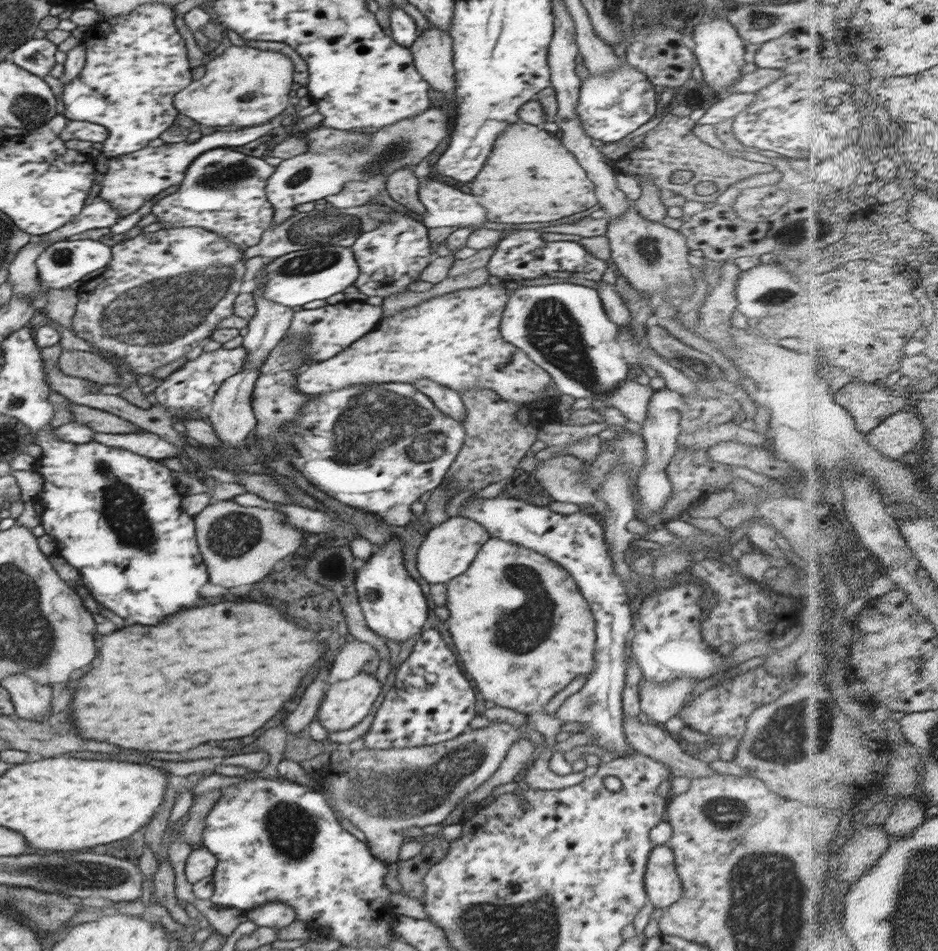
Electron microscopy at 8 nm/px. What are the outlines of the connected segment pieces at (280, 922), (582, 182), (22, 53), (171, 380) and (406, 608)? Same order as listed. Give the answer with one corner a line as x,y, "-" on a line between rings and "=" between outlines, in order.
266,901
260,906
254,906
247,911
248,920
254,921
259,927
284,928
297,919
297,910
289,904
280,901
=
520,120
507,126
494,141
484,168
469,184
471,193
479,197
487,212
487,220
500,224
528,224
528,222
552,222
578,212
584,212
599,204
595,184
580,166
576,157
556,137
539,125
531,125
=
46,37
22,41
20,46
10,53
10,60
20,68
44,78
51,74
57,64
54,59
57,45
=
242,345
233,349
221,347
211,352
203,351
198,358
188,360
184,366
164,379
162,384
153,391
154,398
166,408
175,408
175,410
186,408
207,412
219,386
222,386
227,378
242,371
248,355
247,350
=
391,539
382,545
378,552
372,553
365,564
355,573
357,600
361,607
360,612
365,617
366,625
379,636
398,643
408,640
416,633
420,633
426,618
428,618
428,605
426,604
426,598
422,595
420,585
408,575
408,571
404,567
402,547
400,539

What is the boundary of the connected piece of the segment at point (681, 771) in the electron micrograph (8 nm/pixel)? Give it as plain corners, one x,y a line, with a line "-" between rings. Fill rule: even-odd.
626,714
622,716
622,728
624,730
624,736
626,736
626,742
630,744
635,753
642,754
646,757
650,757
658,762
663,762
668,768
672,777
687,777
692,780
693,778
706,778
706,776
712,776
716,774
708,764
699,758
691,757
683,751
681,747
682,742
680,739
664,730
662,726
655,723
642,724
638,721
638,718
626,717

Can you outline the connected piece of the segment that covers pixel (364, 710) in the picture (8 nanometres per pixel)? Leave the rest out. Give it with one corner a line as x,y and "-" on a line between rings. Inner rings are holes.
360,671
356,676
348,680
339,680
328,688
324,702
320,704
316,714
316,720
327,732
339,732
339,730
349,730
358,725
369,714
374,702
378,700
380,692
384,690
382,683
374,673

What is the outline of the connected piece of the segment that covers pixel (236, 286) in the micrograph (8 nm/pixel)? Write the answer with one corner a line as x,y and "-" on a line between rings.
203,228
161,229
131,240
122,238
112,246
113,258
104,273
84,282
77,291
78,303
72,319
77,336
89,342
96,352
120,358
117,370
121,383
98,384
97,390
119,395
127,386
137,383
138,376
152,375
154,370
182,358
195,346
204,345
215,328
234,315
234,300
242,294
242,278
246,278
244,250

